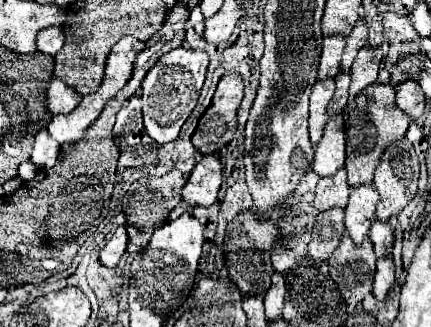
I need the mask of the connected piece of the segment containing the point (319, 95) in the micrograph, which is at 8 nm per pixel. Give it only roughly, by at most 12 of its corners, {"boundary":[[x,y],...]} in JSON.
{"boundary":[[334,79],[316,81],[310,95],[310,141],[322,139]]}

